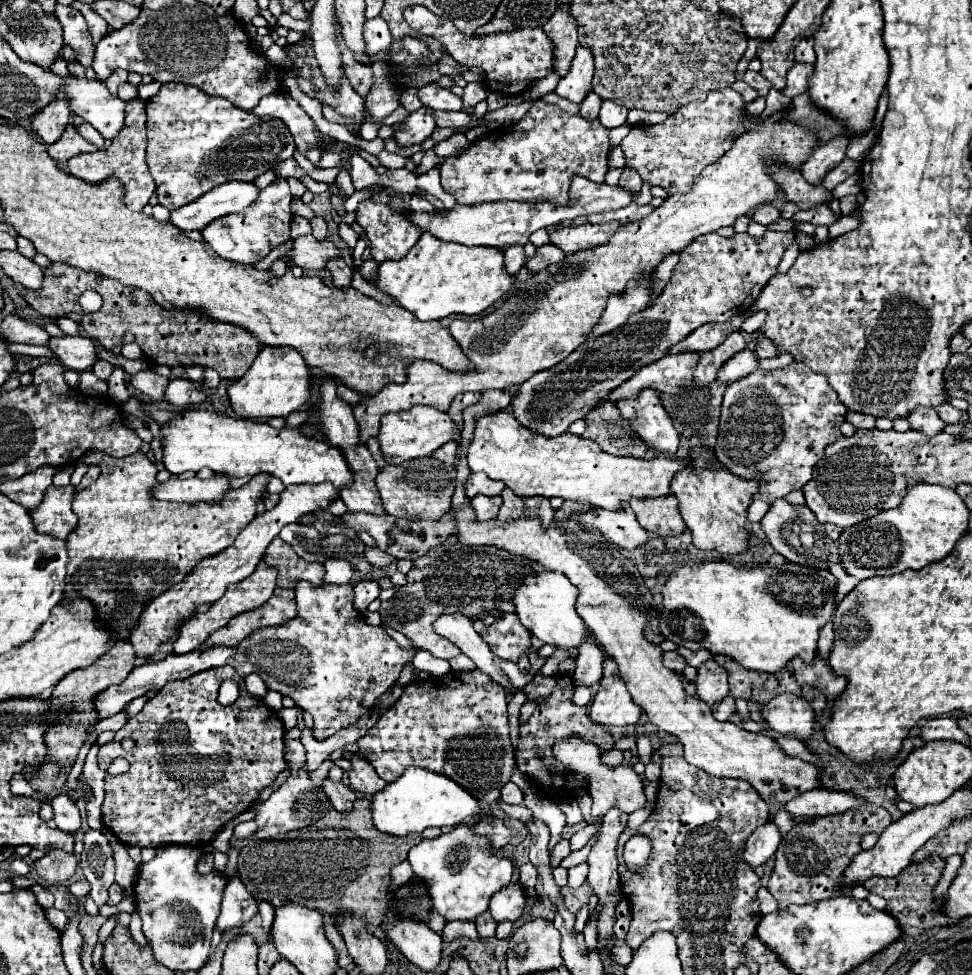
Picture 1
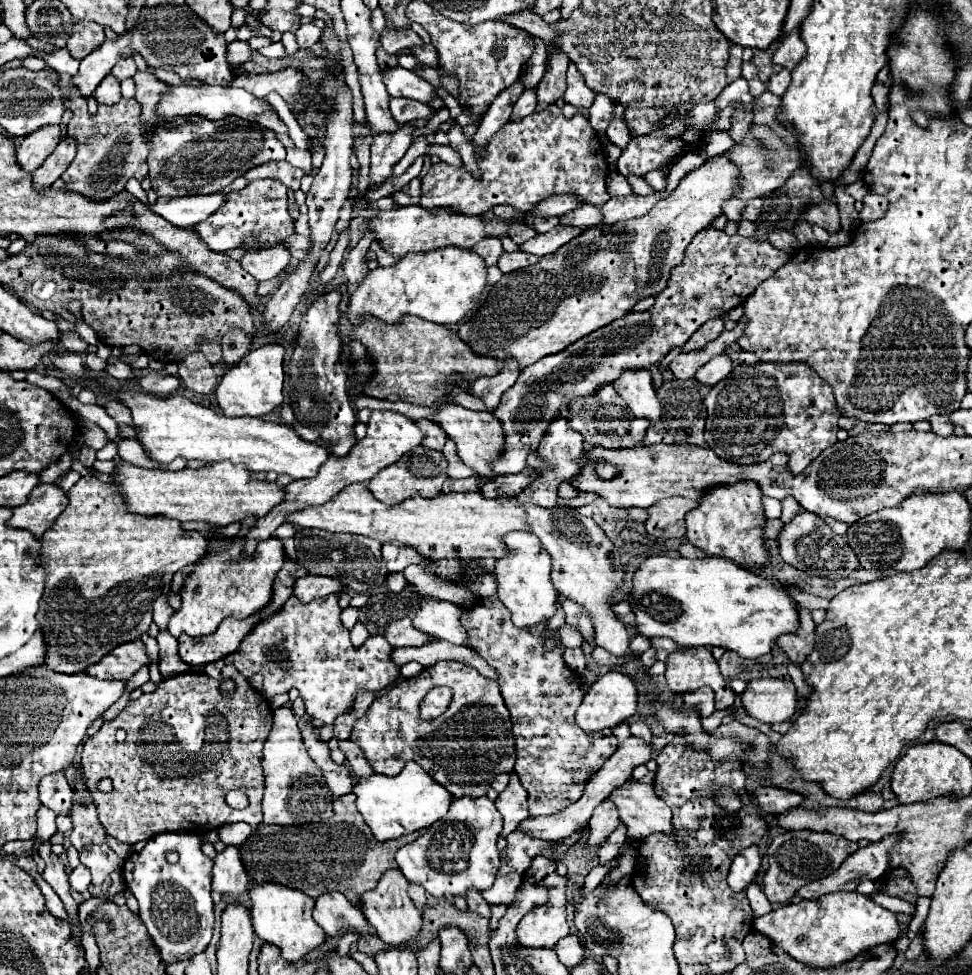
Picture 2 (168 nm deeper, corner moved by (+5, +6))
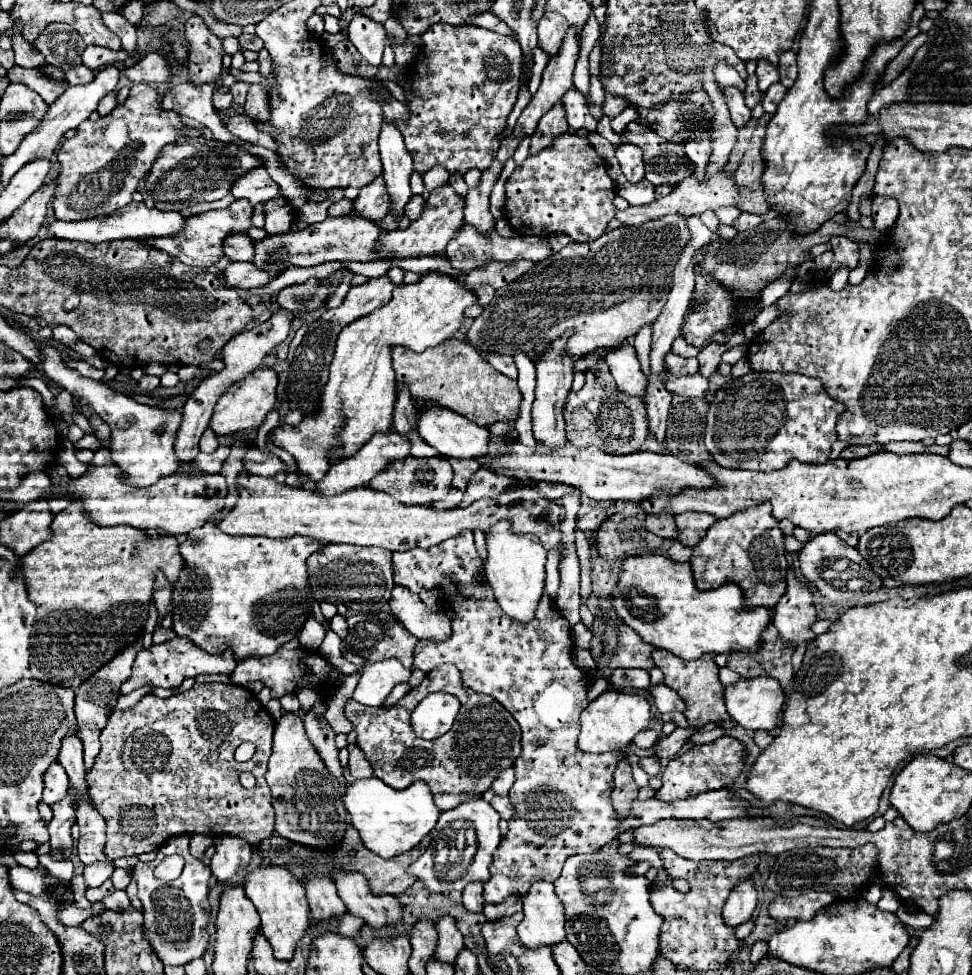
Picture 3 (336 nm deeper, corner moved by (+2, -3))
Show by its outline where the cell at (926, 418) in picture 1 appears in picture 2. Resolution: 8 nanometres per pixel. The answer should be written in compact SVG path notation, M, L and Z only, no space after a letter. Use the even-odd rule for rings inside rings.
M942 414L932 416L930 418L930 424L932 424L932 432L938 434L938 436L950 436L952 430L954 430L954 424L950 422L950 418L948 416L942 416Z

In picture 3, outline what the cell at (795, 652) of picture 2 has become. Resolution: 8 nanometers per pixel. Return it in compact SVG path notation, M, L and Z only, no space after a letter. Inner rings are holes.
M789 573L787 591L779 599L773 613L773 625L779 629L779 637L789 641L793 647L807 643L815 637L811 631L811 625L815 621L817 615L813 609L811 591L793 573Z

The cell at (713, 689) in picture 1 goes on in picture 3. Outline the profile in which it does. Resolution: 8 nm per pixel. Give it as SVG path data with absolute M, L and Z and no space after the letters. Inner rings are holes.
M655 649L653 651L653 661L655 665L663 671L665 675L665 685L675 689L679 693L681 699L687 701L687 711L685 717L689 719L689 723L693 727L701 727L709 721L725 721L731 719L731 715L727 713L725 707L725 699L723 699L723 685L719 681L719 667L713 661L713 655L705 653L699 659L693 661L683 661L681 657L665 651L665 649Z

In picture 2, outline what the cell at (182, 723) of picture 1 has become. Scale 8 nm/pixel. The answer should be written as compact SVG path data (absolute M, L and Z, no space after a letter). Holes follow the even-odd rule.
M226 666L220 678L210 678L208 674L178 674L174 678L166 678L156 692L142 694L138 700L130 700L112 722L104 722L100 732L84 742L82 750L86 786L90 786L90 792L94 794L98 816L106 834L120 842L136 844L160 832L184 830L192 834L204 834L232 822L246 822L256 828L262 822L260 804L264 796L262 748L270 730L270 702L232 666ZM224 680L232 680L236 684L234 694L220 696L220 684ZM118 728L126 730L124 742L116 742ZM104 778L110 778L114 786L114 790L108 794L98 790L98 782ZM230 790L244 792L250 804L244 810L232 810L224 800Z

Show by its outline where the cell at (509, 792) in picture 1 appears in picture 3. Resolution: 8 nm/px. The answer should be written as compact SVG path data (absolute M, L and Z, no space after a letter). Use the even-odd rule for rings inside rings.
M505 769L505 771L495 779L495 783L493 783L493 791L495 791L497 795L507 795L509 789L513 787L513 783L515 783L513 769Z

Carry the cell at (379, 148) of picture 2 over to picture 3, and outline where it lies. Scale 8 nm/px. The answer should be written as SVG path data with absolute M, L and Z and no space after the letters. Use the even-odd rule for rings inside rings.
M379 175L373 183L369 183L369 187L363 187L359 191L359 197L355 199L355 213L365 219L379 221L387 215L387 211L389 211L389 195L385 191L383 175Z

